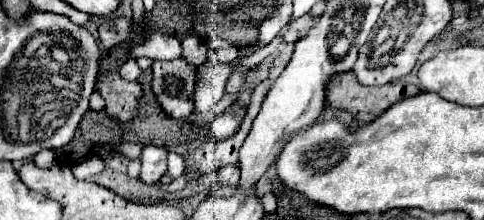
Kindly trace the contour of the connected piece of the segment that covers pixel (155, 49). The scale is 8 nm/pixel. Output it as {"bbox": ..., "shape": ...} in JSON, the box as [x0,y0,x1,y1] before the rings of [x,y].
{"bbox":[132,32,180,60],"shape":[[[154,32],[154,36],[150,36],[150,40],[146,40],[144,44],[136,46],[132,50],[134,58],[152,58],[152,60],[172,60],[172,58],[180,58],[180,40],[176,36],[170,34],[160,34]]]}

